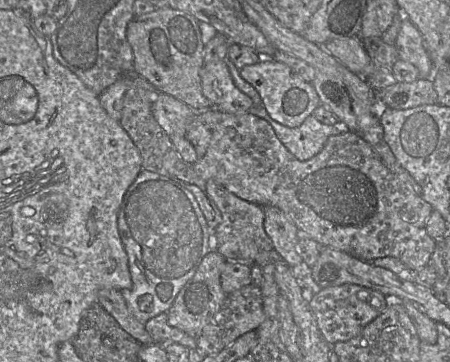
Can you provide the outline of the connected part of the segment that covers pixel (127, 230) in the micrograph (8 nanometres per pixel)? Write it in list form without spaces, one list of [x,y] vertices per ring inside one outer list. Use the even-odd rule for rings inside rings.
[[[142,169],[135,181],[130,185],[124,196],[123,202],[118,213],[118,230],[124,248],[128,255],[129,270],[132,278],[132,287],[130,289],[120,290],[120,292],[125,298],[127,307],[131,314],[140,323],[146,324],[147,321],[152,319],[153,317],[161,313],[167,313],[183,286],[194,276],[202,259],[207,253],[210,252],[210,228],[194,194],[188,188],[186,188],[181,181],[170,176],[159,174],[155,171]]]

